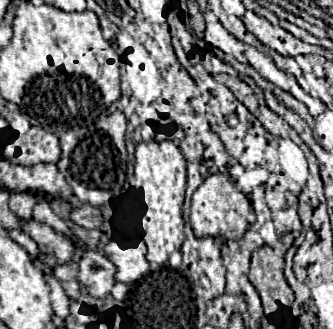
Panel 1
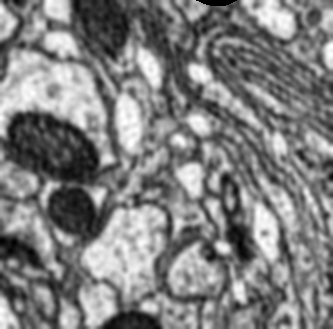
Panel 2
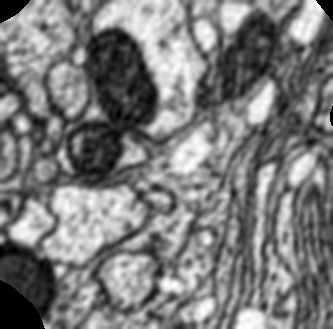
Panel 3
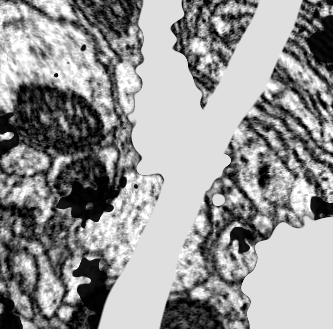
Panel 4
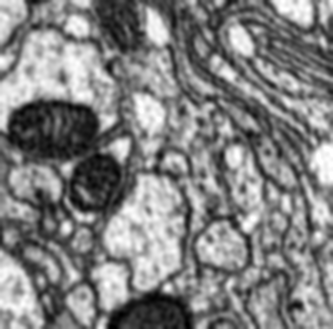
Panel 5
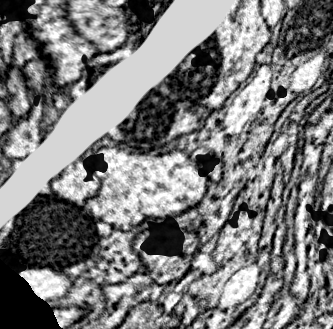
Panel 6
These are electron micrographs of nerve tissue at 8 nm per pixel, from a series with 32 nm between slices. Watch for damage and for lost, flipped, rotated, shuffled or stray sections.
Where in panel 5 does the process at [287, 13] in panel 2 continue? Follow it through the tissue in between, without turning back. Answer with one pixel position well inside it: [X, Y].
[291, 1]

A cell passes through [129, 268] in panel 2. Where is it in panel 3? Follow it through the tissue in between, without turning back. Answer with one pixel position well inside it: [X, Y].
[87, 220]

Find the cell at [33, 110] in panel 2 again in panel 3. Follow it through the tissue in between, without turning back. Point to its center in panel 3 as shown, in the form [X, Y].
[142, 53]

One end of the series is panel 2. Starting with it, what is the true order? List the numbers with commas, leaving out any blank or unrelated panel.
2, 4, 6, 1, 3, 5

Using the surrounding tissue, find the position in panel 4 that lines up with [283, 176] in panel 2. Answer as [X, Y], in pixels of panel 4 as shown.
[330, 155]

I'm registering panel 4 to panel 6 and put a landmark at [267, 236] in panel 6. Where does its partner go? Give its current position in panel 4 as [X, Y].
[290, 161]

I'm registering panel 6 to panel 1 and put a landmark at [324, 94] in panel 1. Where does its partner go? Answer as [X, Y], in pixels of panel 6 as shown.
[315, 281]

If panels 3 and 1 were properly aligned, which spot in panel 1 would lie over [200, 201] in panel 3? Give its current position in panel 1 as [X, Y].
[193, 105]

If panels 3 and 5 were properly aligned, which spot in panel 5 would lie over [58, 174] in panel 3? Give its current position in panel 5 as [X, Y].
[92, 229]

